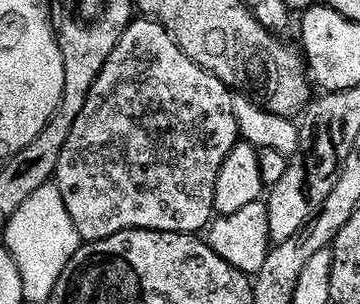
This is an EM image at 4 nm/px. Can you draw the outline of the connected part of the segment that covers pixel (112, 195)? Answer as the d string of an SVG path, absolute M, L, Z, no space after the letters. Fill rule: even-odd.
M138 18L116 42L112 58L104 62L104 70L100 70L100 78L96 78L68 142L64 142L56 173L60 198L64 198L68 215L86 242L137 228L198 234L201 228L209 229L215 219L216 178L224 158L239 140L231 89L208 70L196 66L163 24Z

